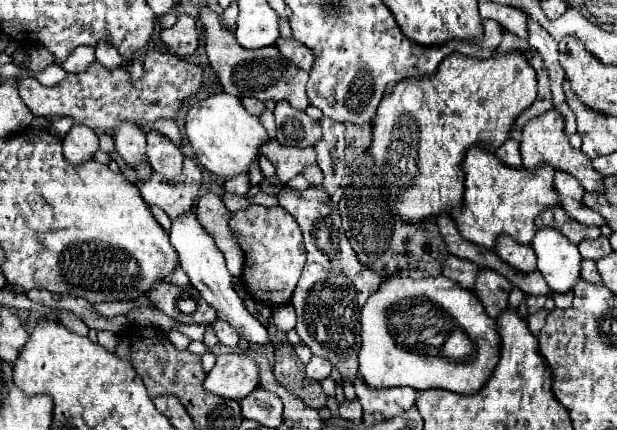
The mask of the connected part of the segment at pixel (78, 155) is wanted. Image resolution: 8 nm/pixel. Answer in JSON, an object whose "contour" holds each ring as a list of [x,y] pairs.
{"contour":[[[72,125],[68,135],[62,139],[62,143],[68,161],[76,165],[82,161],[90,161],[92,155],[98,151],[98,137],[86,125]]]}

